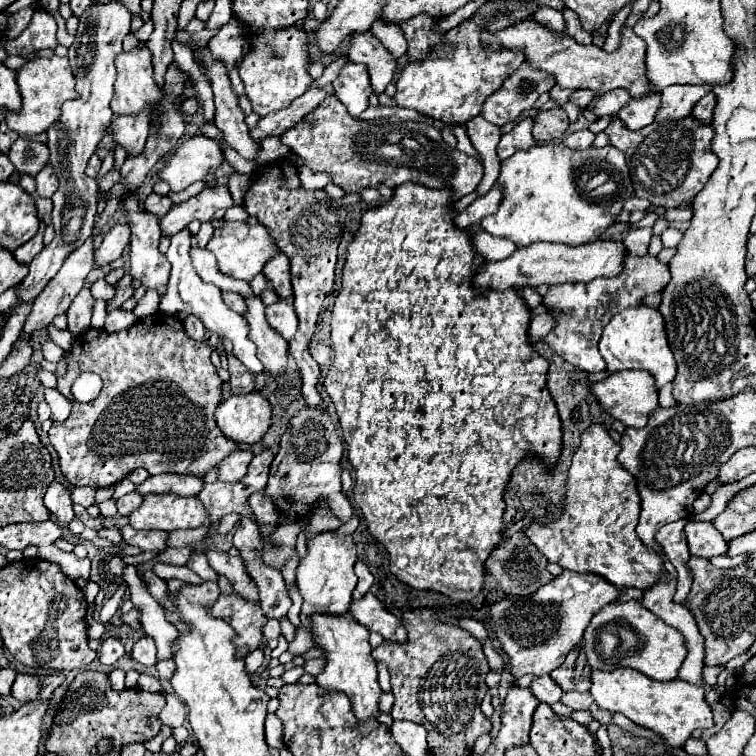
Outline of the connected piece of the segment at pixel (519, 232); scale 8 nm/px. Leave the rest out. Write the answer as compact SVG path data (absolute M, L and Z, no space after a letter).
M549 142L543 146L533 146L531 150L519 150L501 162L501 174L497 180L505 186L505 194L499 210L493 216L483 218L481 228L491 236L513 240L517 248L533 242L561 242L567 246L579 246L599 240L599 236L615 224L615 218L623 208L623 200L629 198L629 194L617 194L611 204L583 200L577 190L577 172L581 166L587 166L593 160L617 166L619 174L623 176L623 186L627 192L631 192L629 170L621 150L607 146L601 152L593 148L575 152L563 144Z

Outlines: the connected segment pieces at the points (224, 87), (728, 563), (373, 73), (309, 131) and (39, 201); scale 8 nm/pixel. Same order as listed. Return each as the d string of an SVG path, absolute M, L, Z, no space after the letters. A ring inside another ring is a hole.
M195 48L195 56L201 58L201 62L207 66L207 72L211 76L211 88L215 94L215 126L223 132L223 140L237 150L243 158L255 162L261 146L251 138L249 128L245 124L245 114L237 104L237 96L231 90L227 70L223 62L215 60L209 50Z
M741 554L735 557L720 555L711 558L710 561L714 566L719 566L720 569L729 569L743 563L749 556L749 554Z
M371 32L351 34L349 60L367 66L375 94L383 92L385 86L393 80L395 66L397 66L395 58L389 54L389 50Z
M327 96L313 112L279 138L303 160L305 166L313 172L331 176L331 182L345 192L359 192L365 186L377 188L381 182L389 188L403 182L417 182L429 188L447 186L455 192L453 198L459 200L473 192L483 178L481 162L459 150L451 150L441 138L441 132L433 126L405 122L395 116L359 120L349 116L335 96Z
M38 197L35 200L37 214L41 220L45 220L47 224L51 222L51 211L53 208L51 198L41 198Z

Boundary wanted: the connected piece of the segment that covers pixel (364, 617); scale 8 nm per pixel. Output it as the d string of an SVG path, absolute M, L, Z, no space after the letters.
M369 592L361 600L353 600L349 608L359 624L363 624L369 632L379 632L389 642L407 642L403 622L393 616L385 606Z

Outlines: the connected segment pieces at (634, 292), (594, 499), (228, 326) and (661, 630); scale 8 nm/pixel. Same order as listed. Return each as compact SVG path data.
M627 256L625 268L615 278L595 278L587 284L559 284L551 286L551 290L543 296L543 304L549 308L549 314L557 320L557 326L543 340L567 362L587 372L603 372L605 362L599 354L597 342L605 324L613 314L621 312L627 306L639 304L647 294L659 292L669 284L669 266L661 264L653 256Z
M589 426L581 434L581 444L573 454L559 514L543 524L537 520L531 522L525 534L549 562L555 562L561 568L595 572L615 586L647 590L659 582L665 568L663 560L635 534L641 498L637 494L635 478L617 460L619 452L621 446L615 444L603 426Z
M181 230L177 234L171 236L171 246L167 250L167 260L171 264L171 276L169 276L169 286L167 286L167 292L161 300L161 312L165 314L175 314L175 312L187 312L187 314L193 314L197 316L205 328L209 332L215 332L219 336L219 340L227 340L231 344L231 354L237 356L253 374L259 374L263 372L263 364L261 360L257 358L255 354L255 344L251 342L249 338L249 326L247 326L247 320L239 314L235 314L221 298L221 290L213 284L207 284L203 282L193 264L191 264L191 258L189 258L189 248L191 248L191 234L189 230Z
M639 600L611 602L605 610L599 610L585 630L583 652L587 656L587 664L595 670L627 666L661 682L677 678L677 670L687 654L681 632L659 620L651 610L641 606Z

